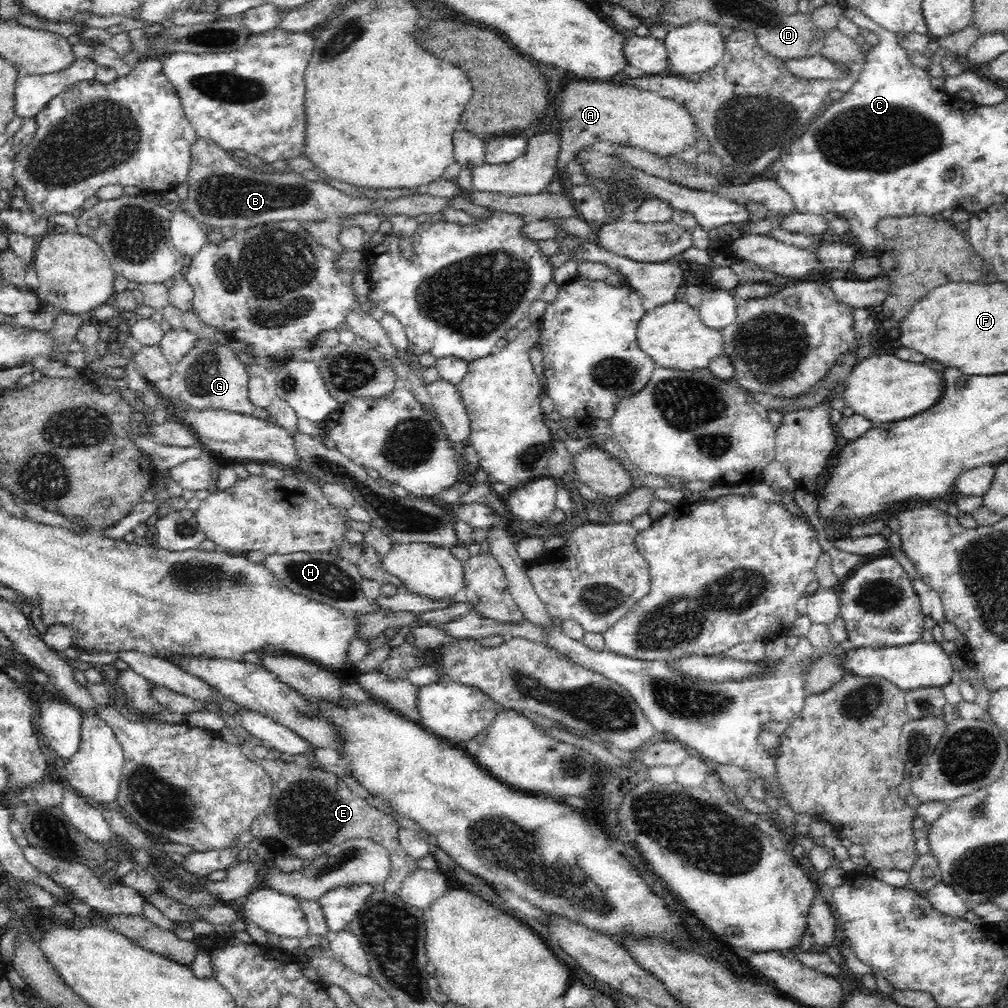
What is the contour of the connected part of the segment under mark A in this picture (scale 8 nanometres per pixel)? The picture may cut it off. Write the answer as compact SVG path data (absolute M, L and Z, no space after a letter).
M572 79L561 90L560 105L560 152L557 155L557 179L566 179L569 162L577 158L582 149L590 149L594 142L608 140L618 145L638 147L652 154L669 157L670 155L682 155L682 151L696 144L696 140L703 136L699 131L700 125L696 125L696 116L692 116L686 105L669 97L660 96L657 92L647 91L630 85L608 81L579 81Z

